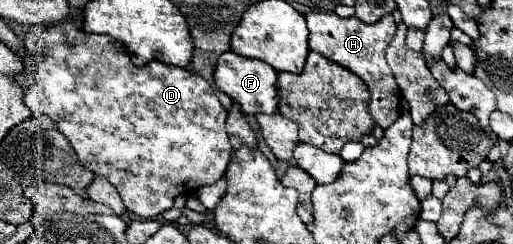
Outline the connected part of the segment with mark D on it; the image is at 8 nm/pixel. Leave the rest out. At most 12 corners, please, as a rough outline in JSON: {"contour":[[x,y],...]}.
{"contour":[[70,22],[26,90],[152,220],[222,178],[228,112],[188,68]]}

